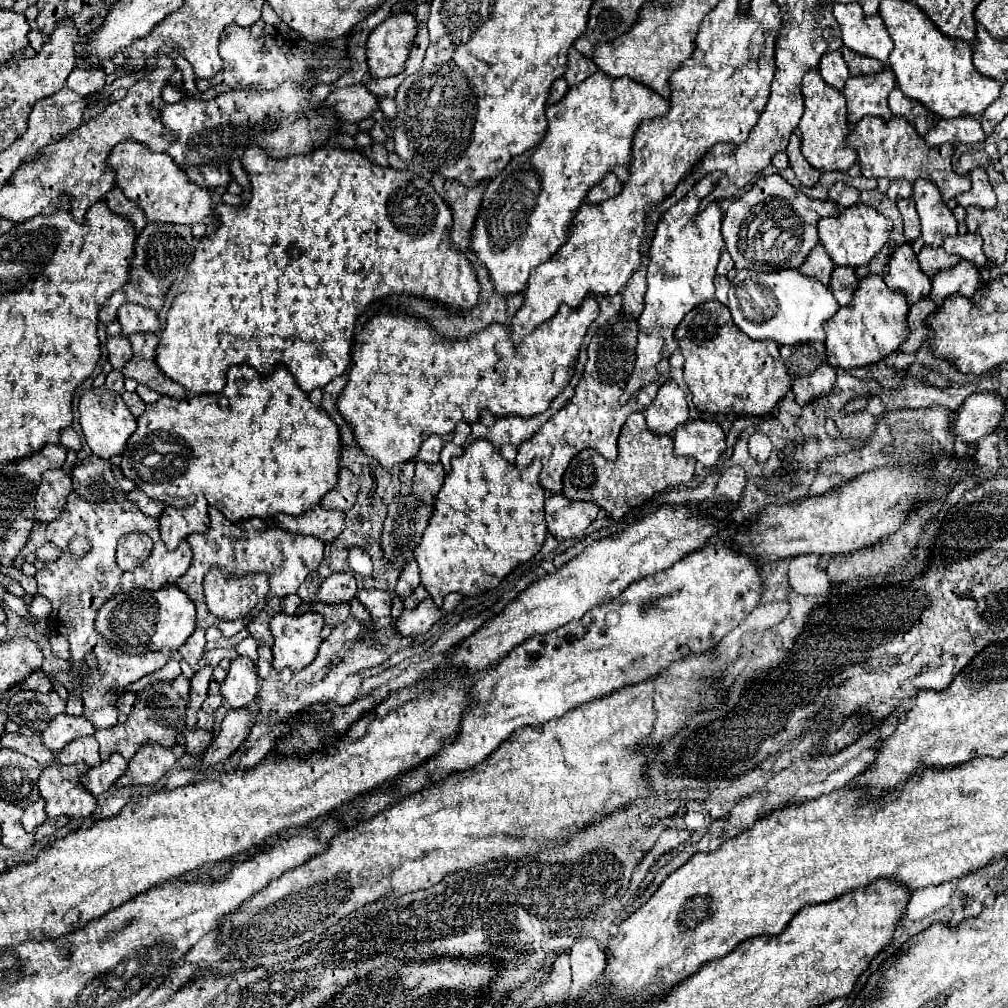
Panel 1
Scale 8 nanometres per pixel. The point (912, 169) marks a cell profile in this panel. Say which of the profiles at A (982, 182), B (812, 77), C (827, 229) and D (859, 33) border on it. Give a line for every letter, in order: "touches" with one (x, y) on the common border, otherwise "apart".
A: touches (961, 192)
B: touches (850, 145)
C: apart
D: apart

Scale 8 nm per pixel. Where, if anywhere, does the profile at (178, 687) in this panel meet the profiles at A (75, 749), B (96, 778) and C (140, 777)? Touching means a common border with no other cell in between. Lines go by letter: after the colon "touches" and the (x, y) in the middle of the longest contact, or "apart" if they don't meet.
A: touches (98, 747)
B: touches (117, 753)
C: touches (151, 742)

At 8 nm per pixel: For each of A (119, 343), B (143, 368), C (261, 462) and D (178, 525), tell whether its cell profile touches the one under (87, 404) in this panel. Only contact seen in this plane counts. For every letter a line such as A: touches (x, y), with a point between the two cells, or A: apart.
A: apart
B: apart
C: touches (129, 437)
D: apart

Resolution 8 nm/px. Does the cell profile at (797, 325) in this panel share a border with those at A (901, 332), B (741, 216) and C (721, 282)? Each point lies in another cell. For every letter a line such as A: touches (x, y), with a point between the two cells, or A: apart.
A: touches (826, 321)
B: touches (767, 271)
C: touches (727, 293)

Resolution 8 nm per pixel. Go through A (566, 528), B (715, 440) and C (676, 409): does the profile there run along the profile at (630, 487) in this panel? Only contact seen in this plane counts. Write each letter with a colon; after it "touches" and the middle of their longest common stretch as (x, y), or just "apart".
A: touches (579, 500)
B: touches (680, 455)
C: touches (651, 430)

